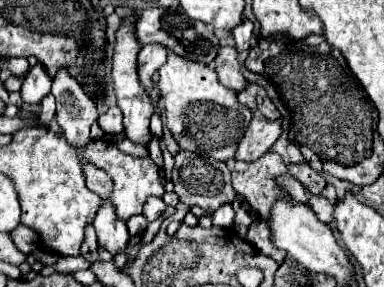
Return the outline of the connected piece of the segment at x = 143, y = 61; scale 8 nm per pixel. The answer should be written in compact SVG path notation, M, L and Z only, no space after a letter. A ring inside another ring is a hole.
M148 44L148 46L140 48L140 54L138 54L138 78L140 78L140 84L144 86L146 92L150 92L154 88L152 74L166 62L166 52L168 50L164 46L158 46L158 44Z

